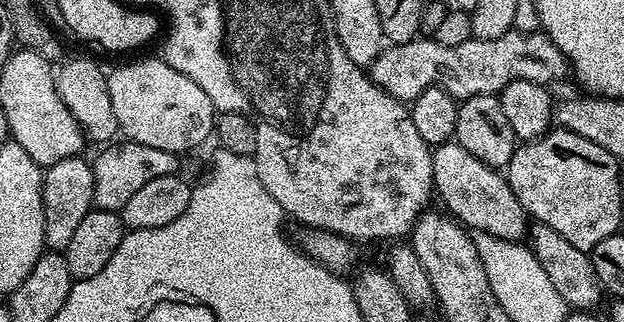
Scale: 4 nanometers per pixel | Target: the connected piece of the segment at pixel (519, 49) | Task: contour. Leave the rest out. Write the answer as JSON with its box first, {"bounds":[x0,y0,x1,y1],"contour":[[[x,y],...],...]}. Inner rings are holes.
{"bounds":[369,29,569,103],"contour":[[[512,29],[493,40],[481,40],[472,37],[460,46],[448,47],[437,43],[433,37],[418,37],[403,45],[384,48],[377,60],[369,67],[369,76],[376,85],[387,90],[394,99],[404,103],[415,101],[417,95],[429,86],[440,85],[457,101],[464,101],[473,95],[498,94],[509,83],[517,80],[533,81],[538,85],[550,86],[551,81],[559,81],[569,73],[569,62],[562,51],[541,31],[522,31]]]}

